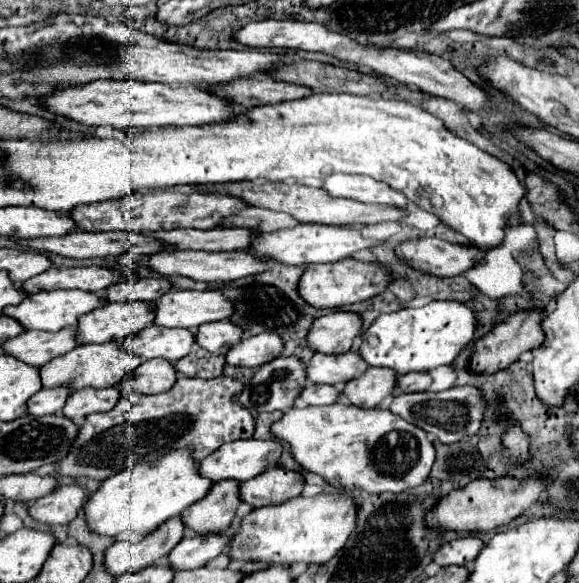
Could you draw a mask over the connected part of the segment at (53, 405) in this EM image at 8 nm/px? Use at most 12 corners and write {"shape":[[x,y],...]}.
{"shape":[[71,385],[41,389],[29,399],[31,415],[61,413]]}

